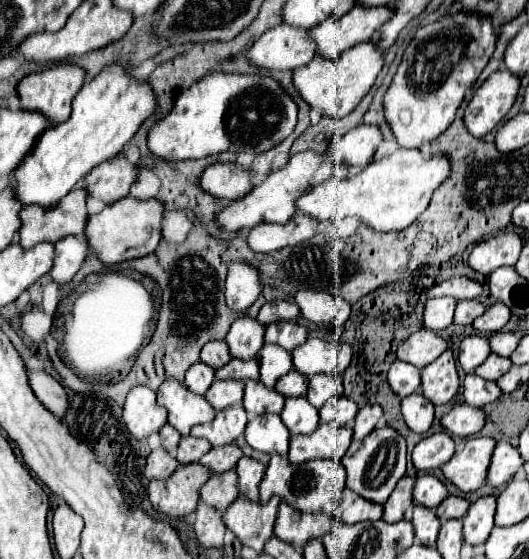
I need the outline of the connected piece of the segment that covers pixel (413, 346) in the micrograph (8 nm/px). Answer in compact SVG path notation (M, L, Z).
M422 328L410 334L404 342L400 342L398 358L404 362L412 362L418 368L424 368L426 364L434 362L446 348L448 348L448 342L442 336Z

